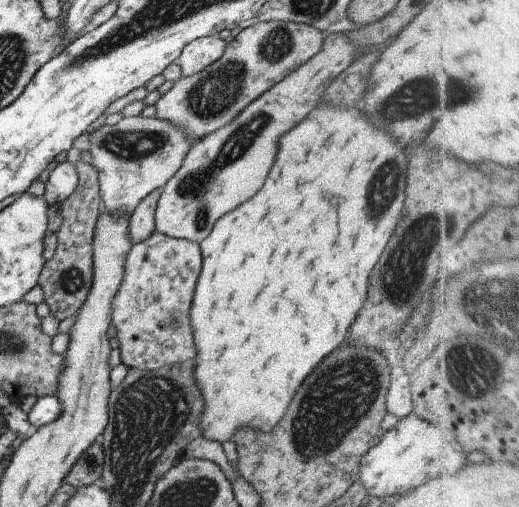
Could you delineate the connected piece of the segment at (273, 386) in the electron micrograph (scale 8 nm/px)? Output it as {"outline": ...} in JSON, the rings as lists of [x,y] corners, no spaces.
{"outline":[[[317,108],[307,116],[307,120],[303,120],[299,126],[295,126],[289,134],[281,138],[275,166],[269,172],[269,178],[263,184],[263,188],[257,192],[257,196],[253,196],[249,202],[245,202],[231,214],[221,216],[215,222],[213,232],[210,232],[210,235],[200,243],[202,267],[198,281],[195,283],[188,312],[196,346],[196,355],[193,358],[193,378],[204,404],[198,424],[203,438],[225,444],[242,428],[256,429],[265,434],[271,433],[287,412],[287,406],[291,398],[295,396],[295,390],[299,388],[299,384],[313,372],[313,368],[325,356],[329,356],[333,350],[346,342],[347,328],[351,326],[351,322],[354,322],[364,307],[369,274],[379,262],[381,252],[397,226],[397,218],[401,214],[403,200],[405,200],[405,194],[403,194],[405,168],[407,168],[407,158],[401,146],[395,140],[391,140],[391,136],[387,136],[385,132],[375,130],[363,114],[351,108],[347,110],[347,116],[345,112],[335,110],[335,108]]]}

